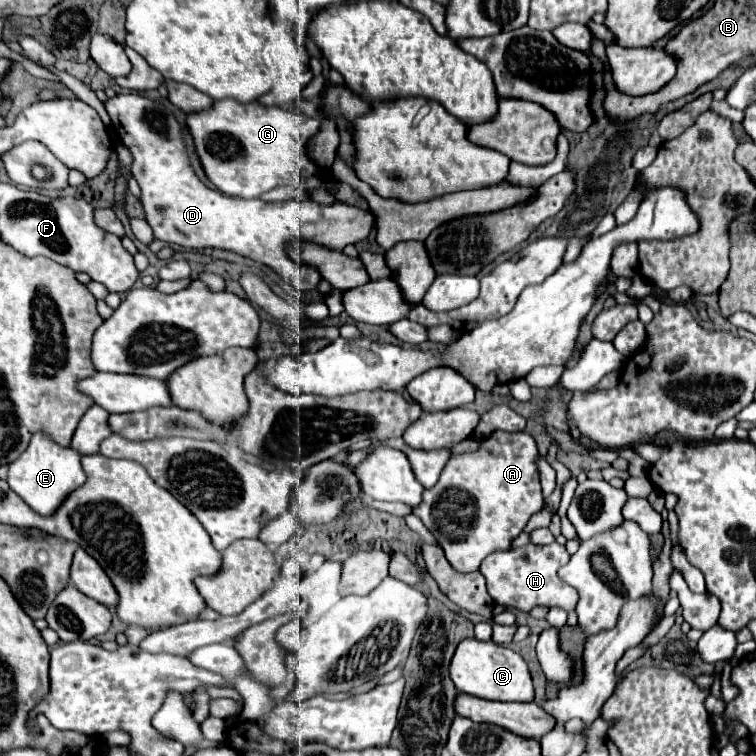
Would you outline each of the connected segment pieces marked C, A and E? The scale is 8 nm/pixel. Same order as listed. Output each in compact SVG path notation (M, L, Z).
M465 638L459 642L449 664L449 676L459 692L477 698L501 702L531 702L535 694L527 664L517 652L495 642L481 642L477 638Z
M493 432L483 440L481 448L471 454L451 456L441 472L439 482L423 492L423 500L413 508L413 514L421 518L425 528L435 536L443 548L445 558L457 572L475 572L483 558L497 550L509 550L511 542L523 532L529 518L543 508L543 494L539 484L539 472L535 466L537 444L525 432Z
M35 434L31 438L29 448L9 464L9 476L7 484L9 488L23 498L29 508L41 516L51 516L57 512L57 508L63 504L63 500L71 494L71 490L77 490L85 482L85 474L81 468L81 456L73 448L61 448L55 446L45 434Z

